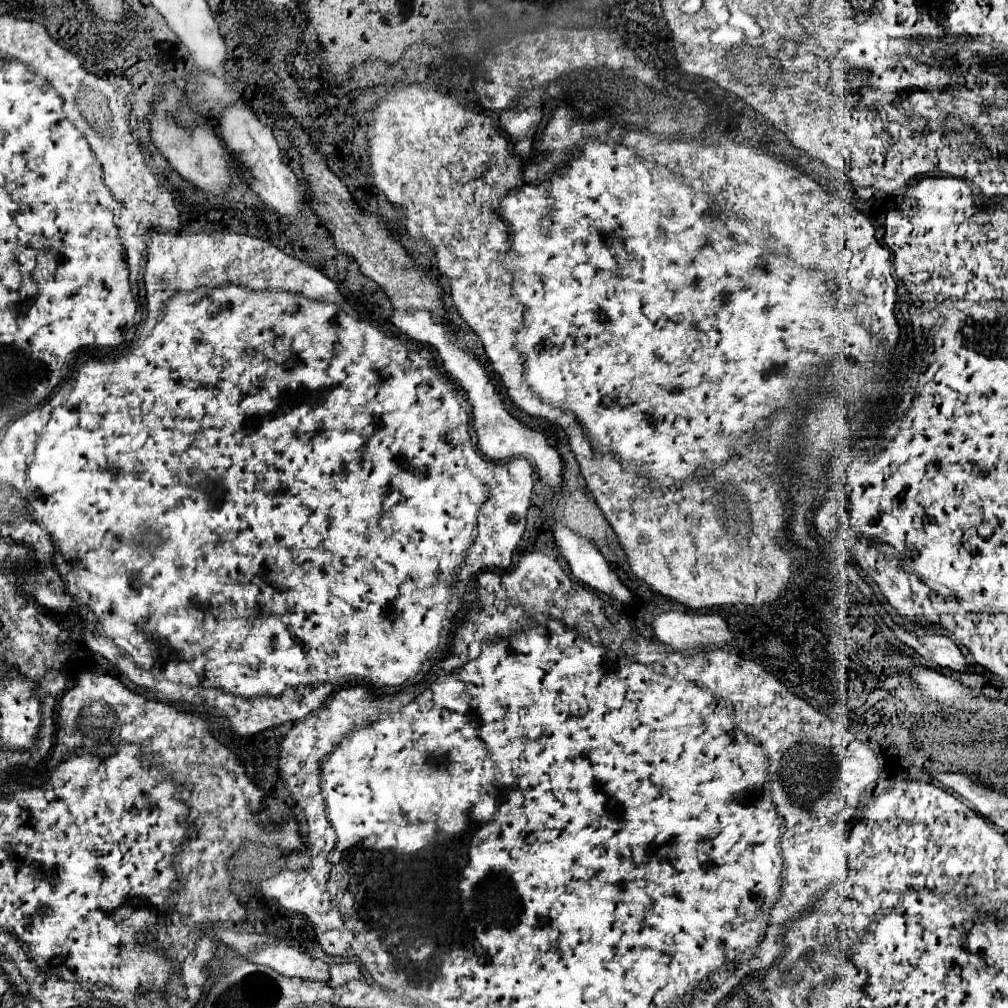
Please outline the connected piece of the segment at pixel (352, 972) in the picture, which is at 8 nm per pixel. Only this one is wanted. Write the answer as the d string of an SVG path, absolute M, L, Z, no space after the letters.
M356 963L332 965L330 967L330 975L332 975L332 979L330 979L332 987L340 987L340 985L344 985L348 981L354 981L354 979L358 979L358 981L366 979L364 973L362 973L362 969L360 969L360 965L356 965Z

